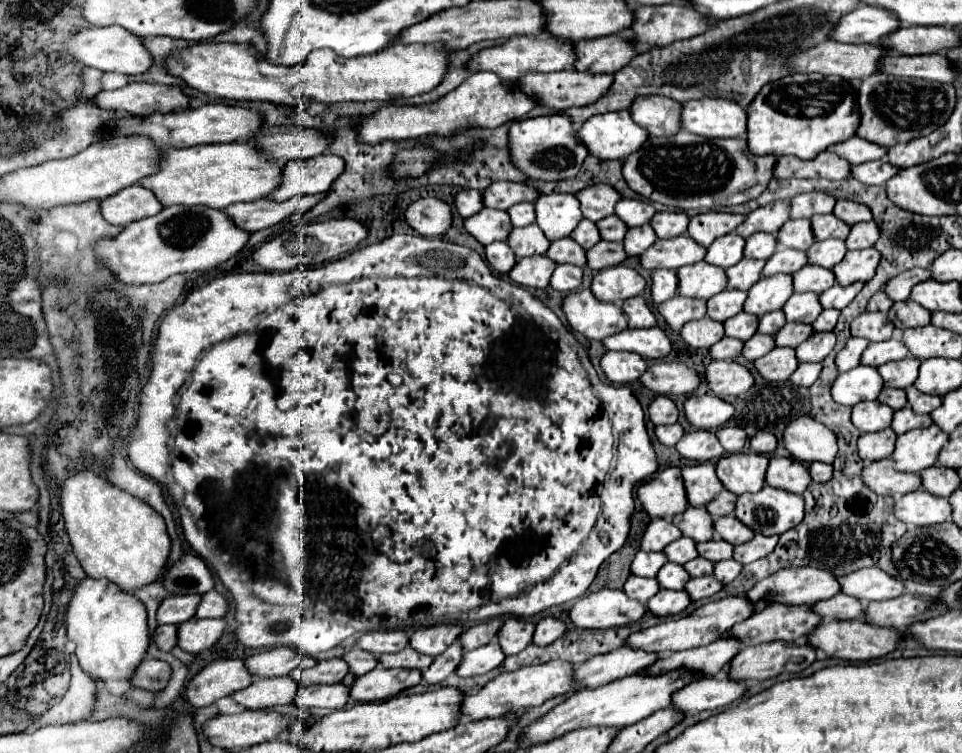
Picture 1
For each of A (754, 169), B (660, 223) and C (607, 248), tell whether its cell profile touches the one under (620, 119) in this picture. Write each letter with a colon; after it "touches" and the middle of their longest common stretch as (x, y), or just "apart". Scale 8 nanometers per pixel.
A: touches (637, 149)
B: apart
C: apart

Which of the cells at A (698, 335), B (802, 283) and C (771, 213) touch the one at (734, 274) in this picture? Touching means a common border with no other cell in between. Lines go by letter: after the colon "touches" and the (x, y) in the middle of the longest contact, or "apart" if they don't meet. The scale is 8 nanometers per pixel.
A: apart
B: apart
C: apart

